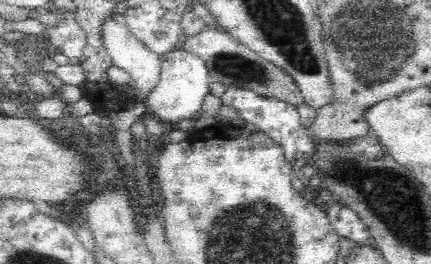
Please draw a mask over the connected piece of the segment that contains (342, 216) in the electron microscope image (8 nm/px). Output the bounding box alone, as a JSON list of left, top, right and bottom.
[327,201,375,244]

